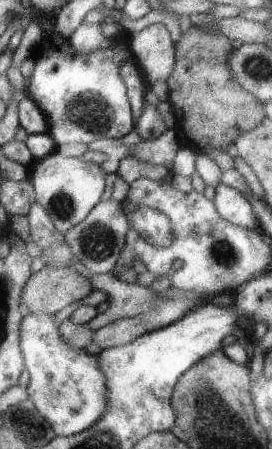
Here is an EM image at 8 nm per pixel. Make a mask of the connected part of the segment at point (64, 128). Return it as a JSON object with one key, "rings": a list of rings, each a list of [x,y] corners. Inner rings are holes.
{"rings":[[[53,33],[50,39],[41,37],[33,56],[33,68],[26,93],[36,102],[47,119],[47,132],[58,146],[62,143],[80,142],[86,145],[90,141],[100,138],[120,138],[135,130],[135,117],[126,95],[126,88],[118,67],[130,58],[128,47],[113,44],[114,41],[105,40],[104,43],[90,54],[78,54],[70,49],[68,39],[58,37]]]}

